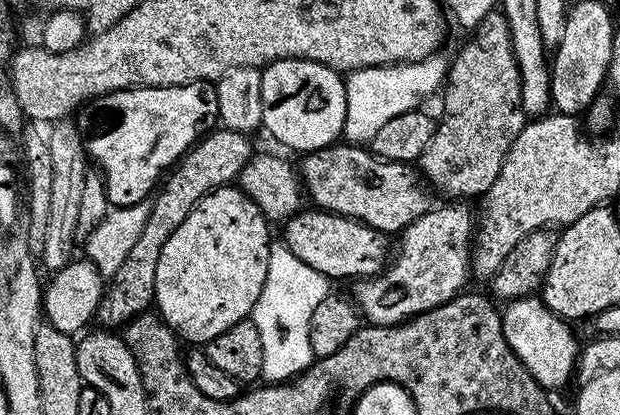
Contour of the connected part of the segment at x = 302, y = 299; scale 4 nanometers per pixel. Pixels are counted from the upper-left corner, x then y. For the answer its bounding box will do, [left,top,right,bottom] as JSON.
[252,242,328,385]

